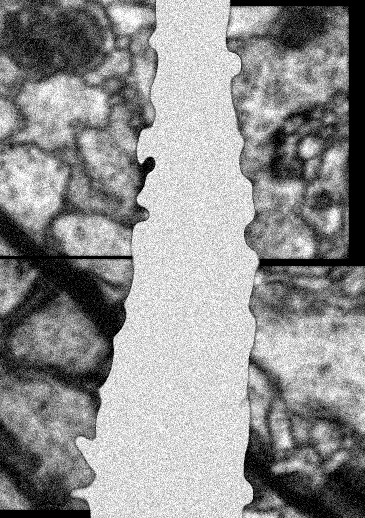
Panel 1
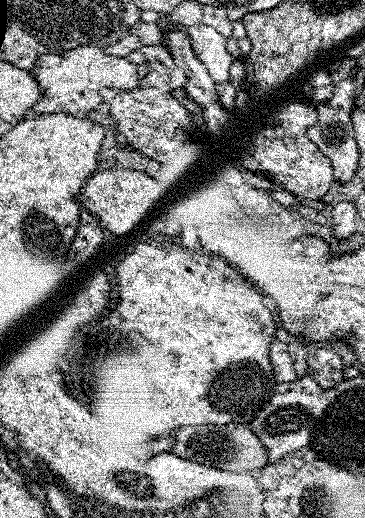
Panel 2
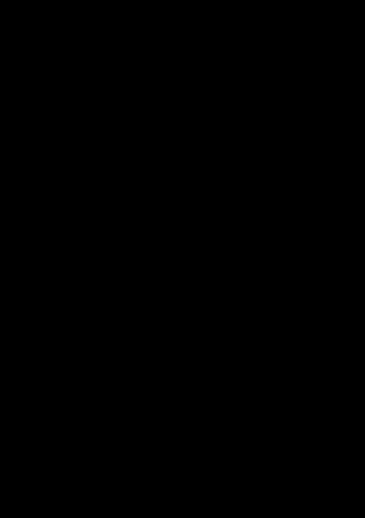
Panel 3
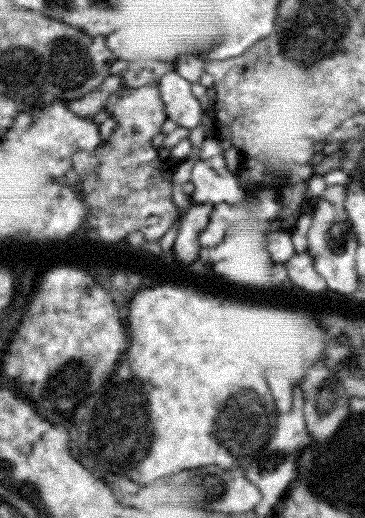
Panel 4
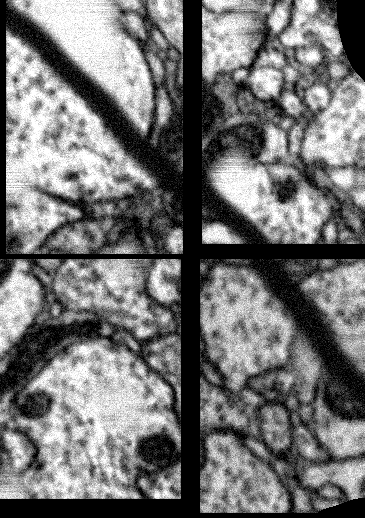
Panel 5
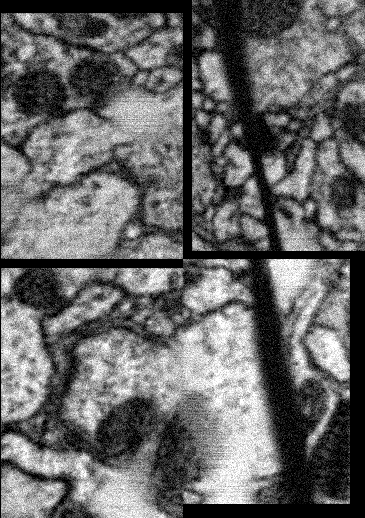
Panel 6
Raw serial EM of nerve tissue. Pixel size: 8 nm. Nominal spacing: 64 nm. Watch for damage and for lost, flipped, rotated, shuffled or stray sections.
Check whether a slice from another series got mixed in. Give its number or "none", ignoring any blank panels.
5

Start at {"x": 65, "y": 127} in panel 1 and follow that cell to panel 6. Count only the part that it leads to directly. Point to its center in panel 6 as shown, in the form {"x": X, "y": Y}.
{"x": 64, "y": 147}

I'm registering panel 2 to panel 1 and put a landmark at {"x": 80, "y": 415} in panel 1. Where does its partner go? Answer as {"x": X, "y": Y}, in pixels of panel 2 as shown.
{"x": 55, "y": 392}

